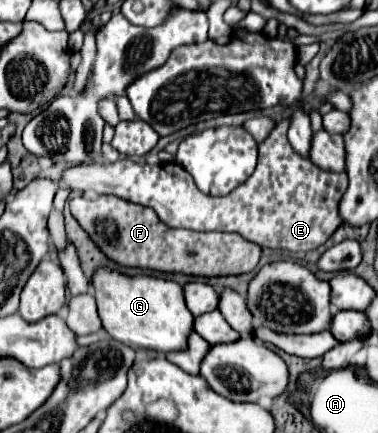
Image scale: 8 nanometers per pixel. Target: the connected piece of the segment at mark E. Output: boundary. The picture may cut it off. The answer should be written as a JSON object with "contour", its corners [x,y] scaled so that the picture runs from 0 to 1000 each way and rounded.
{"contour":[[[767,270],[746,275],[730,298],[709,312],[704,330],[683,339],[683,381],[677,395],[630,427],[614,446],[598,455],[561,455],[540,450],[497,395],[487,395],[471,376],[418,376],[418,381],[386,381],[386,376],[354,376],[349,367],[323,367],[307,376],[249,376],[249,381],[201,381],[175,386],[164,395],[159,432],[185,441],[254,441],[254,446],[286,446],[323,460],[339,460],[349,469],[370,469],[386,478],[402,478],[418,501],[444,524],[487,524],[508,533],[603,533],[603,538],[635,538],[646,552],[714,575],[751,575],[751,580],[825,580],[862,561],[862,552],[894,529],[905,515],[894,506],[894,469],[921,432],[915,400],[868,400],[847,386],[831,386],[820,367],[788,363],[788,353],[767,339],[757,303],[767,293]]]}

